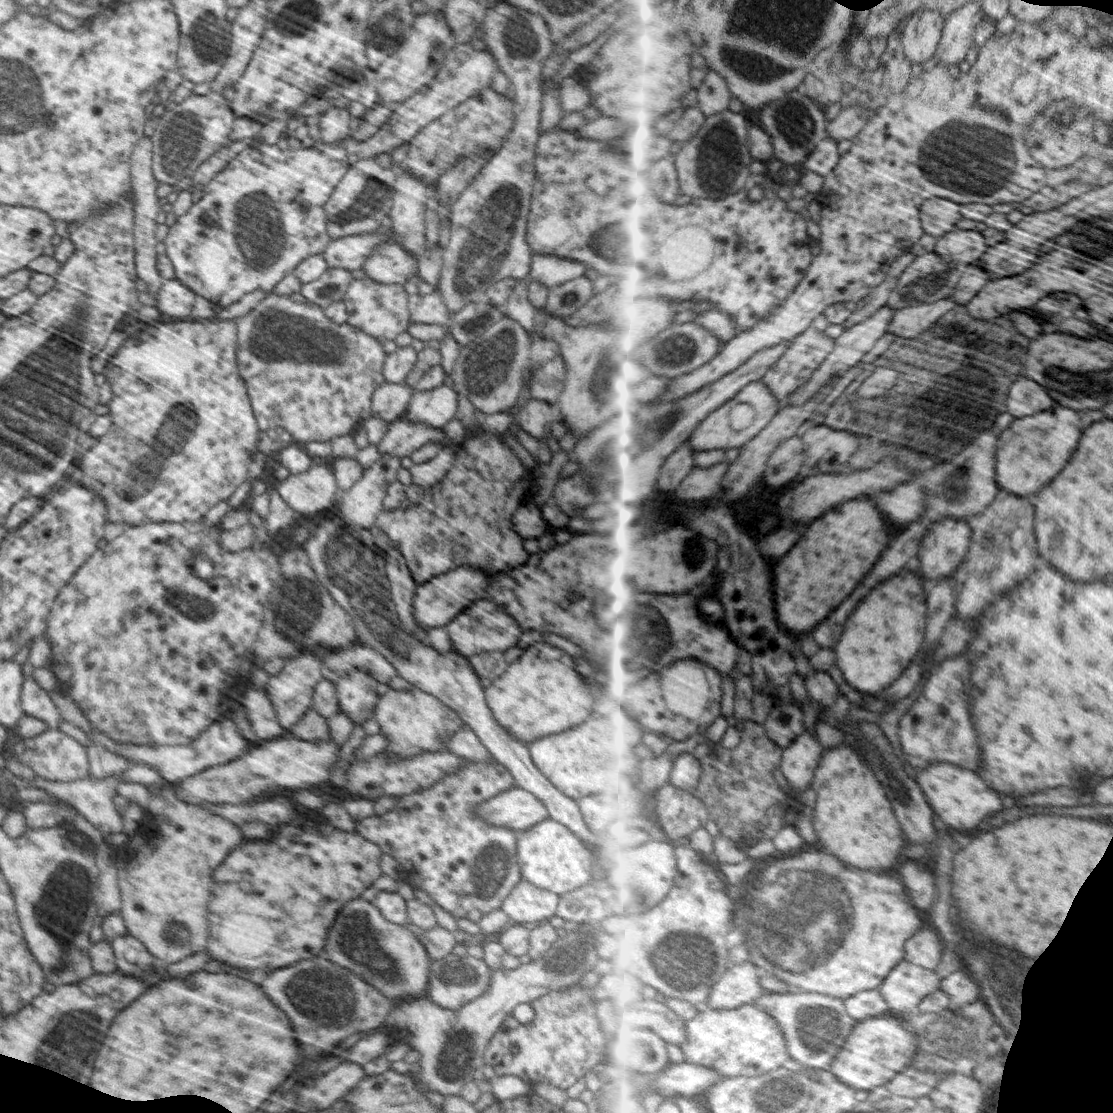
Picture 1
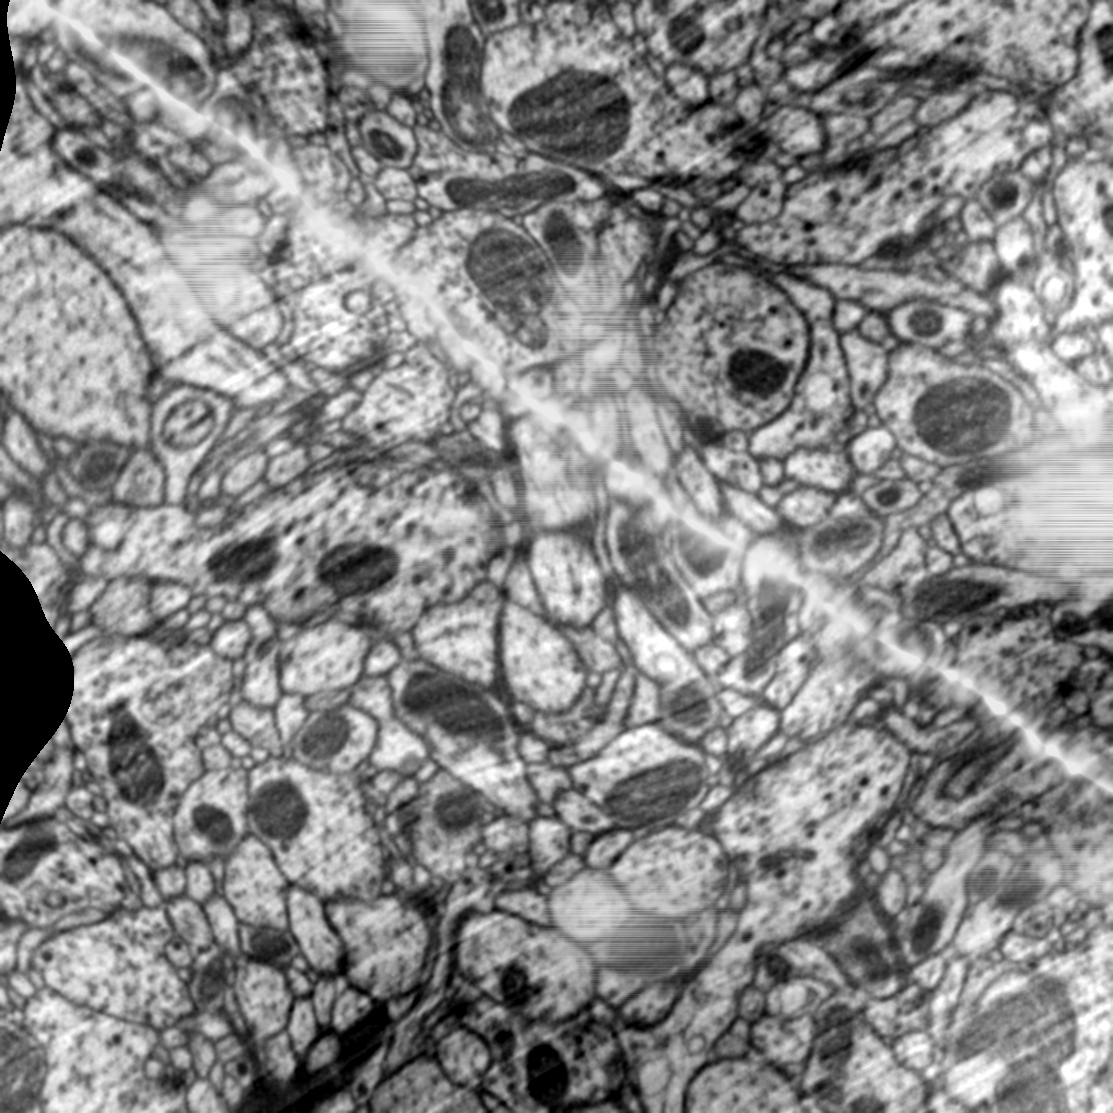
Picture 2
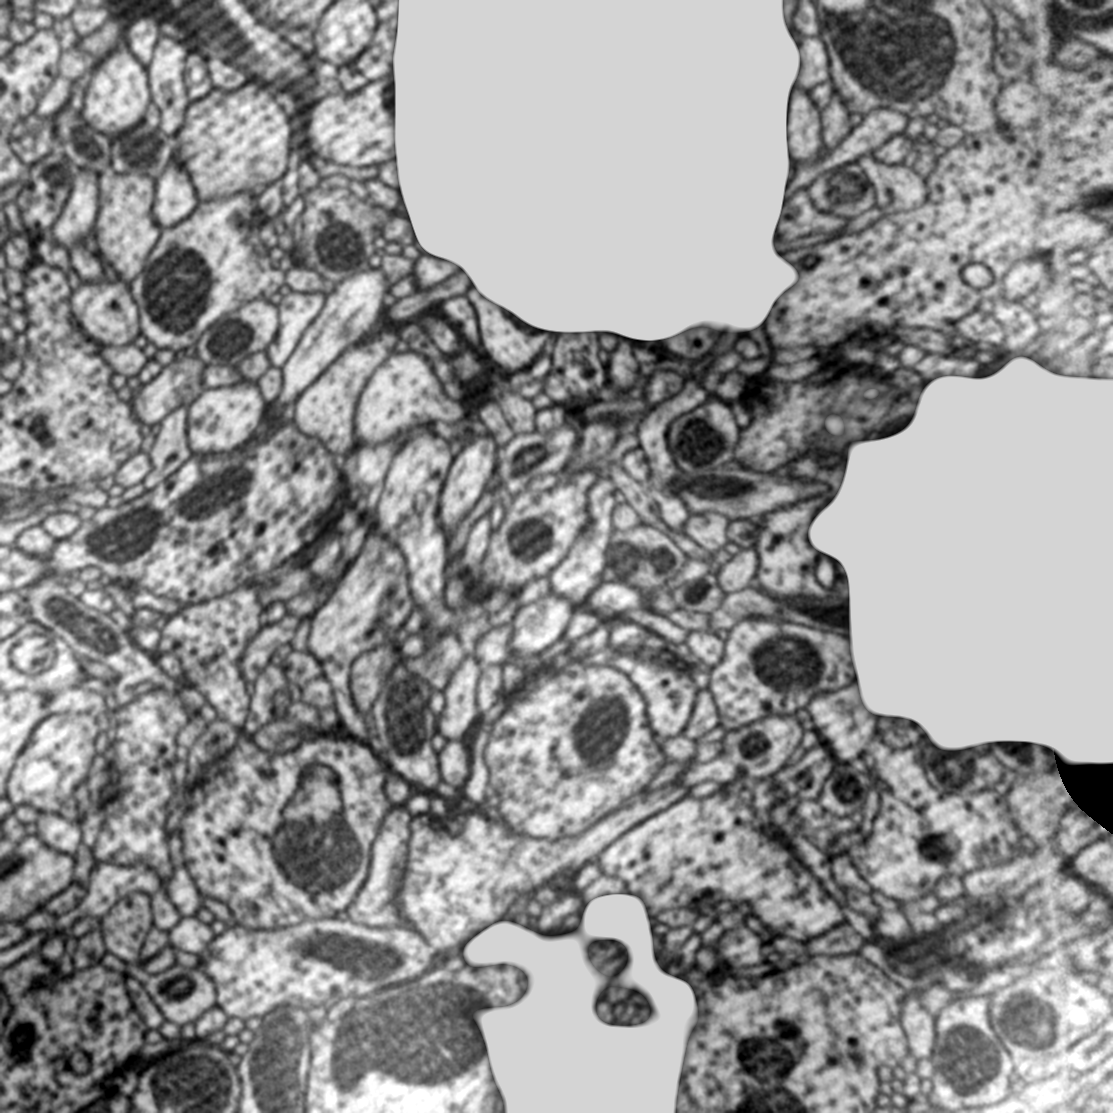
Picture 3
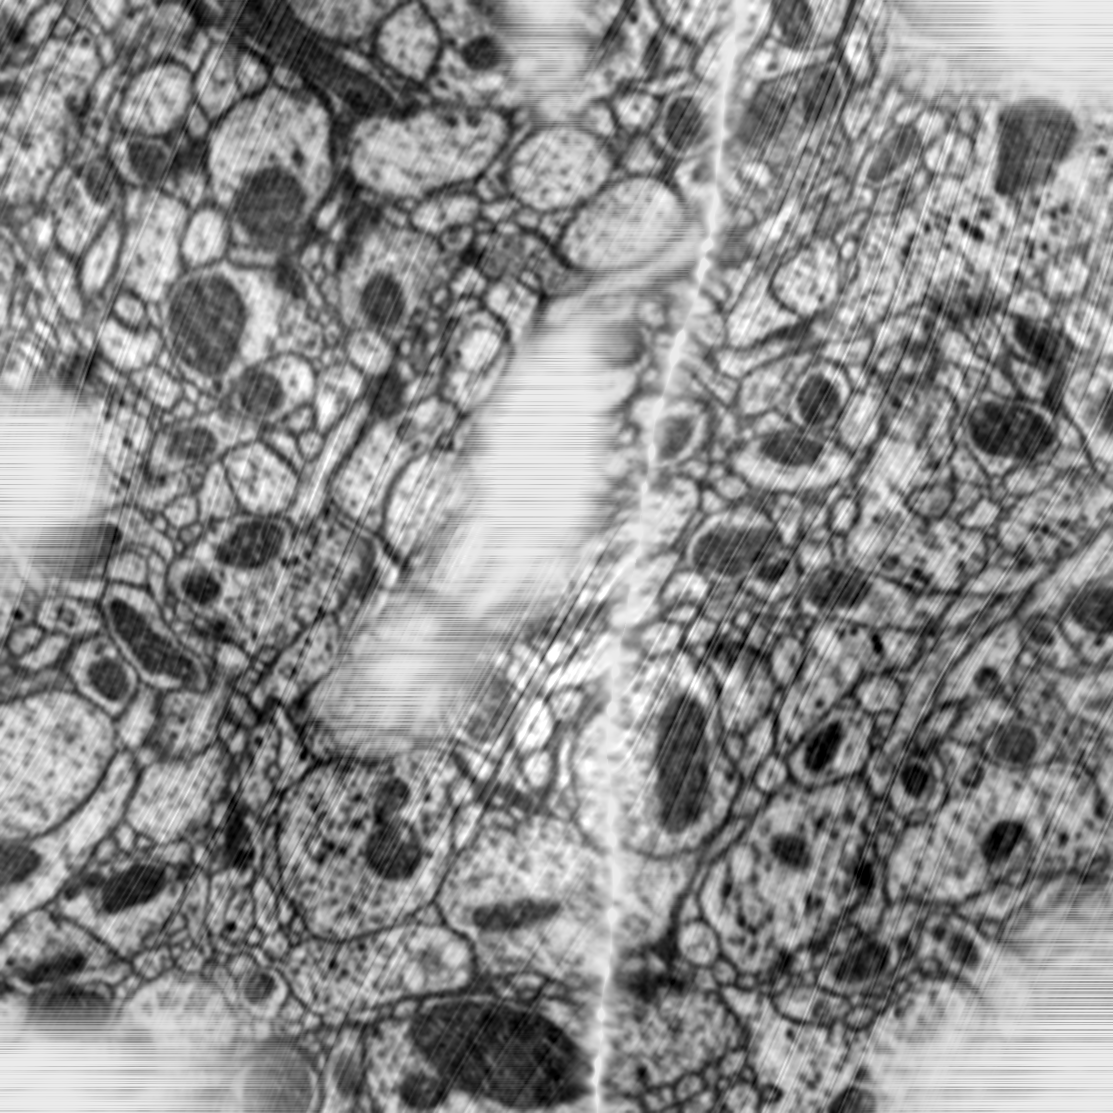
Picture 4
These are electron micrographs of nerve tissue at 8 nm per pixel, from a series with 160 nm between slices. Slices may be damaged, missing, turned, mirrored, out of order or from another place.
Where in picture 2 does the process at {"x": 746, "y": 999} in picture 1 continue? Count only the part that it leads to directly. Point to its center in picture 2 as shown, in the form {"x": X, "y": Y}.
{"x": 317, "y": 941}

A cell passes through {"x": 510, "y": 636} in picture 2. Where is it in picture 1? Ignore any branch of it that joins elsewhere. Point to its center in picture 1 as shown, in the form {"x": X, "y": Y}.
{"x": 544, "y": 691}

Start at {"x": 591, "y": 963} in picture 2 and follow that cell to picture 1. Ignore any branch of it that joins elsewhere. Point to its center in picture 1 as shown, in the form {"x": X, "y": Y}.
{"x": 854, "y": 822}

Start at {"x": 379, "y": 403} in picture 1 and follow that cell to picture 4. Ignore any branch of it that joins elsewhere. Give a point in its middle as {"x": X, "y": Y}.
{"x": 660, "y": 638}

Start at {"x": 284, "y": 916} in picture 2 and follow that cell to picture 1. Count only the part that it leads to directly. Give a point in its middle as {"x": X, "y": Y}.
{"x": 745, "y": 1041}

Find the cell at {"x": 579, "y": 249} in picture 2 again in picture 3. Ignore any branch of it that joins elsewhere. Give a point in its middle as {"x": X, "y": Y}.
{"x": 375, "y": 907}

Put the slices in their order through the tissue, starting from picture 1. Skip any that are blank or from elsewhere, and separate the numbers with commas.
1, 4, 3, 2

